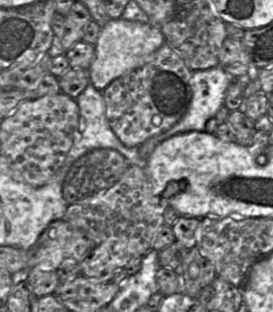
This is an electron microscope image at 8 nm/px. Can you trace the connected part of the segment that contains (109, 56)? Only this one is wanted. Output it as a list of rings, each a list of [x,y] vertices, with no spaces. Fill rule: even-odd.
[[[110,19],[101,27],[95,46],[95,56],[88,68],[90,83],[103,91],[113,80],[149,62],[159,47],[165,43],[159,26],[151,23]]]

